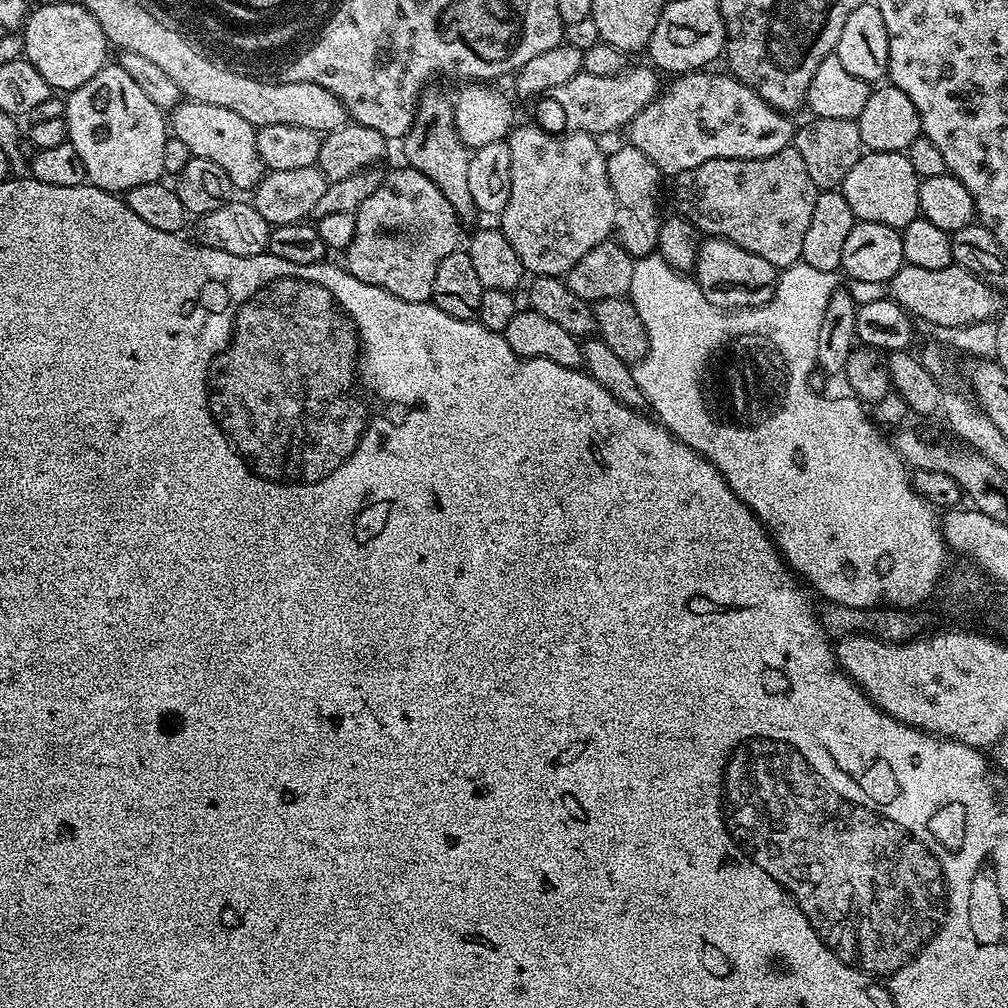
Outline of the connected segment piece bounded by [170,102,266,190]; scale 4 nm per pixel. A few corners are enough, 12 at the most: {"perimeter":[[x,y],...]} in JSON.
{"perimeter":[[226,106],[170,113],[170,132],[209,159],[233,189],[266,169],[256,129]]}

